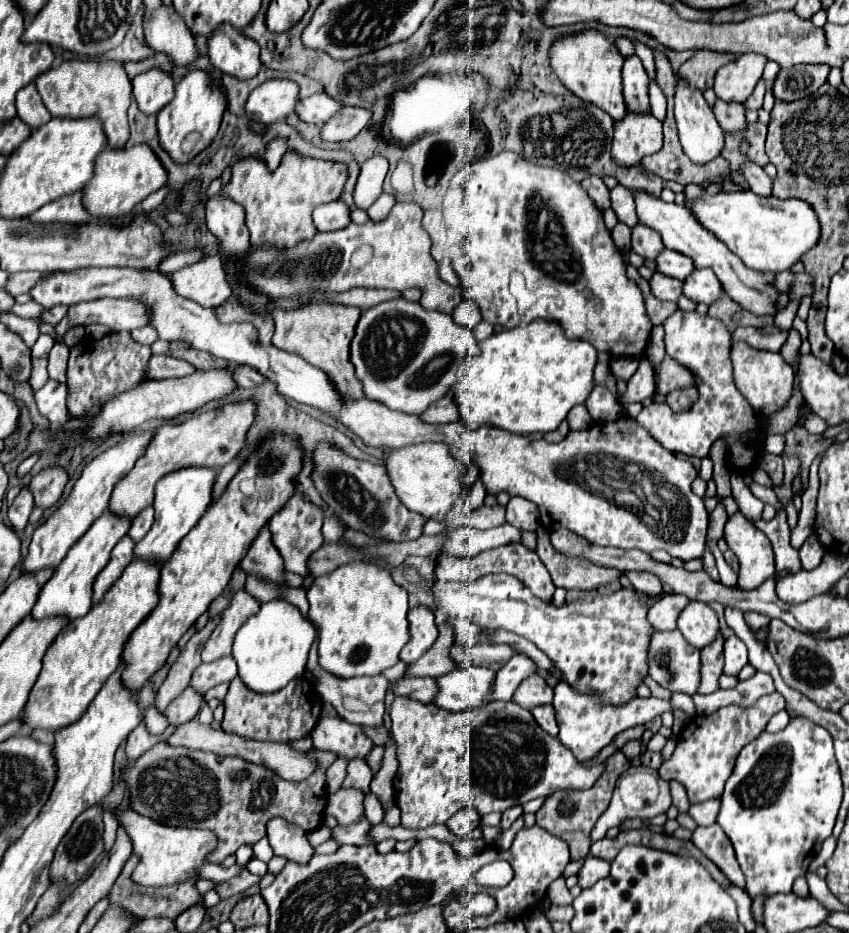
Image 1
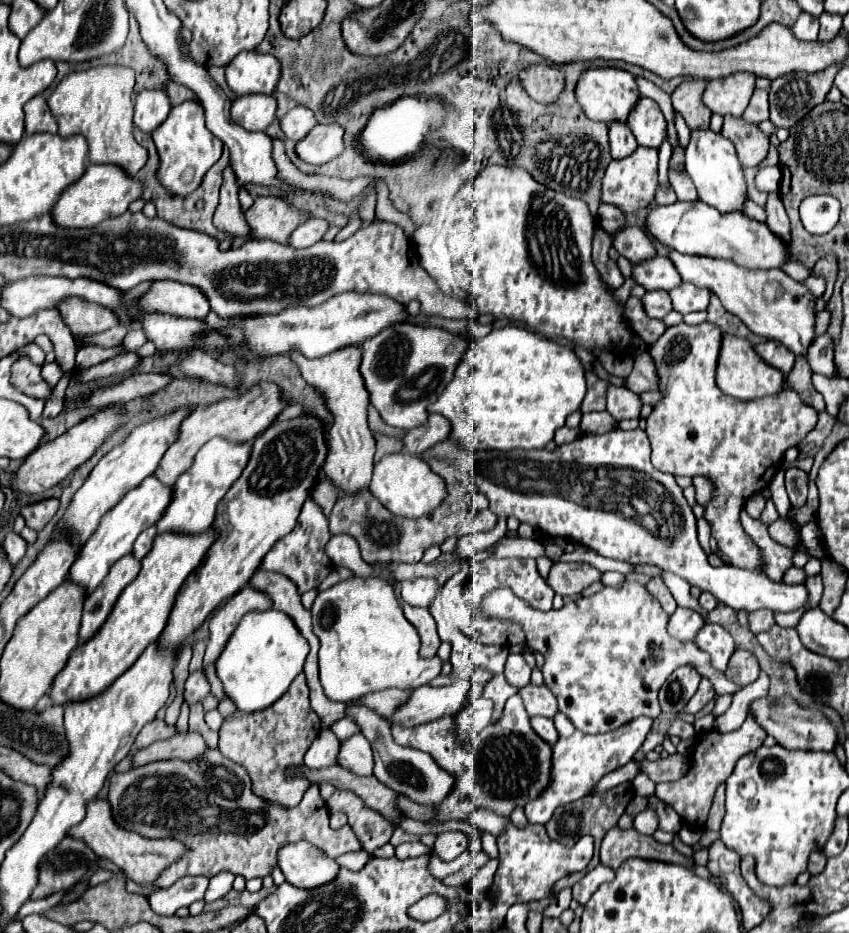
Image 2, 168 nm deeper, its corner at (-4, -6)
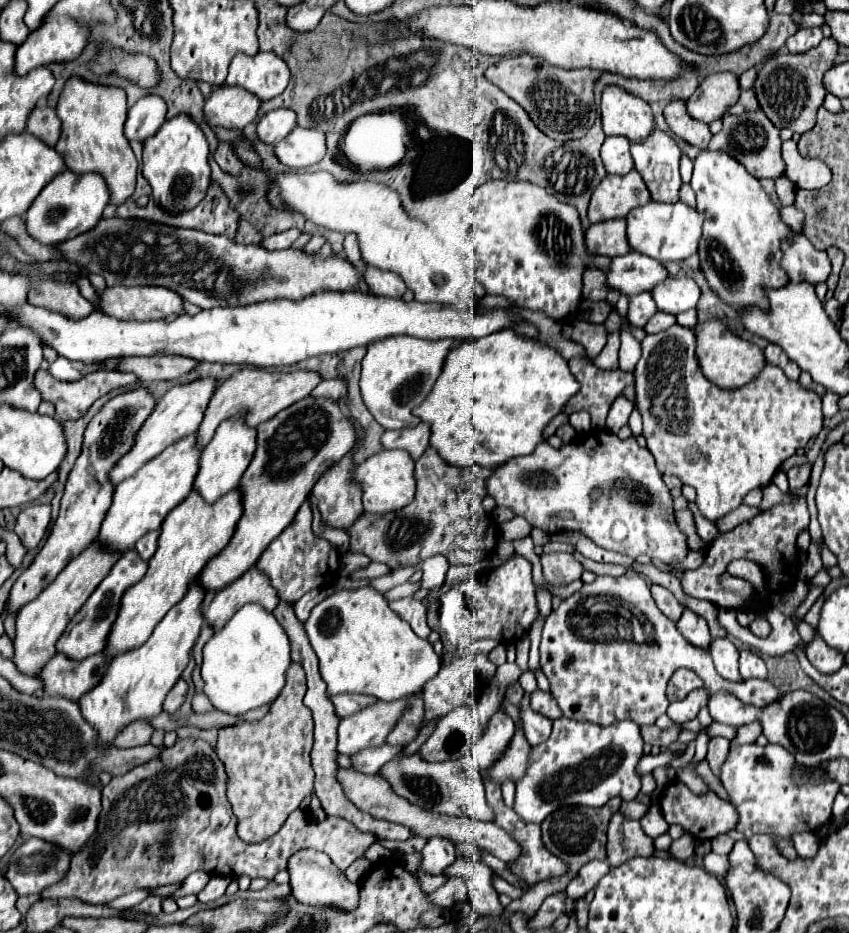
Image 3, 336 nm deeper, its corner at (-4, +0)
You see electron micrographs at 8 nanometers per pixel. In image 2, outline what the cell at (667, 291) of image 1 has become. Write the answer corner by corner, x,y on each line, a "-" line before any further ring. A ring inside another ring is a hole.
665,290
645,292
645,296
641,298
641,304
649,318
665,318
671,312
671,298

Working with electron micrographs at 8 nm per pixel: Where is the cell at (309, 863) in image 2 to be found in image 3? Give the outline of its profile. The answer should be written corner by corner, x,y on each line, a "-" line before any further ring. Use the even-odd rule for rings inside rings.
305,848
295,852
289,858
289,884
291,884
291,894
301,902
301,904
311,904
311,906
341,906
341,908
355,908
355,900
359,894
359,886
349,882
345,872
341,872
327,854
317,852
313,848

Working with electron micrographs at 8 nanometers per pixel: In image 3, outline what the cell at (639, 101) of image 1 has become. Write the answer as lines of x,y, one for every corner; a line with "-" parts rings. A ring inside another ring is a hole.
655,128
645,140
631,146
635,168
643,174
643,180
657,202
679,200
679,156
681,150
669,132

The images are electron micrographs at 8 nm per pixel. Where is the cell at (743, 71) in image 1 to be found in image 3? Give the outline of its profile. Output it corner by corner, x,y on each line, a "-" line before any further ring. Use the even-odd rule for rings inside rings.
715,72
701,80
695,94
687,100
687,112
693,118
711,124
721,118
739,100
739,96
739,78
733,72

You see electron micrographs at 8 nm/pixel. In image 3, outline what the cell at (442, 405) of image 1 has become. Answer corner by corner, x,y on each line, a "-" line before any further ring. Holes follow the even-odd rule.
421,422
415,428
401,428
401,430
387,430
381,438
383,448
403,448
407,450
413,460
419,460
421,454
425,452
425,448
429,446
429,438
431,438
431,426

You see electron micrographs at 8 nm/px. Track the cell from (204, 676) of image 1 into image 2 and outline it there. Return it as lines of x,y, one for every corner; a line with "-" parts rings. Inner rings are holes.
193,672
189,674
187,682
185,682
185,702
187,704
195,704
201,702
205,698
205,694
209,692
209,682
205,680
203,672

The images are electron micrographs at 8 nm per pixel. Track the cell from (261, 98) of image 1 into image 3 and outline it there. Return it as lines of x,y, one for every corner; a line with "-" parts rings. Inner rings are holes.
223,86
213,90
213,94
205,100
203,114
209,126
237,128
243,130
247,124
257,120
261,100
255,94
249,94
237,86

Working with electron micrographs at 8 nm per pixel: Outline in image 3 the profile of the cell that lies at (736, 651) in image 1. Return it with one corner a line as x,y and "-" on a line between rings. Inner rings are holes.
741,650
741,656
739,656
739,672
741,676
747,680
747,678
767,678
767,668
765,668
765,662
761,660
759,654
751,652
751,650

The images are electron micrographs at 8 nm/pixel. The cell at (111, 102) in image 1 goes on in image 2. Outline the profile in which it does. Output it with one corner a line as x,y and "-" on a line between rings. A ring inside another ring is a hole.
97,66
67,74
47,104
59,122
59,136
81,134
89,146
91,164
115,164
135,176
147,162
147,150
133,138
135,72
123,66

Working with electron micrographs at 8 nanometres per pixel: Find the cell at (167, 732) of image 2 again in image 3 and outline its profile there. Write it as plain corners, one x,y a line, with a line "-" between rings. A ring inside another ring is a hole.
137,720
137,722
131,722
123,728
123,732
115,738
115,746
117,748
131,748
131,746
147,744
151,740
151,734
153,734
153,726
149,722

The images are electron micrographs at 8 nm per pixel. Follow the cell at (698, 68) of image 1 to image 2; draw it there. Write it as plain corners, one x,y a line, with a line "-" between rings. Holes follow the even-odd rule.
693,78
693,80
687,80
681,86
677,86
677,90
671,94
673,110
683,116
689,130
709,128
711,112
701,102
701,94
705,90
705,84
707,84
705,80

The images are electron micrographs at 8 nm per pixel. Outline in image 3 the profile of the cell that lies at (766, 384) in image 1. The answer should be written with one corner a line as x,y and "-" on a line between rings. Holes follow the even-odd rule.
719,320
697,324
695,332
697,332
697,358
703,368
703,374
711,382
715,382
719,388
739,388
739,386
755,380
767,364
767,360
757,344
751,344
751,342
731,334
731,330

